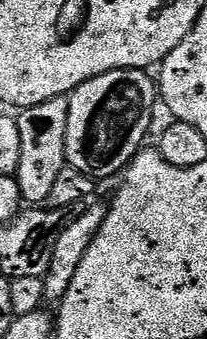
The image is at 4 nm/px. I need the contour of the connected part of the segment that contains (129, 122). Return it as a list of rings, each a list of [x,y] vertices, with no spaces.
[[[123,68],[87,80],[68,96],[68,121],[66,122],[67,167],[76,168],[82,174],[100,182],[107,176],[123,173],[132,163],[137,152],[145,147],[144,139],[152,128],[152,111],[158,108],[158,84],[143,68]]]

